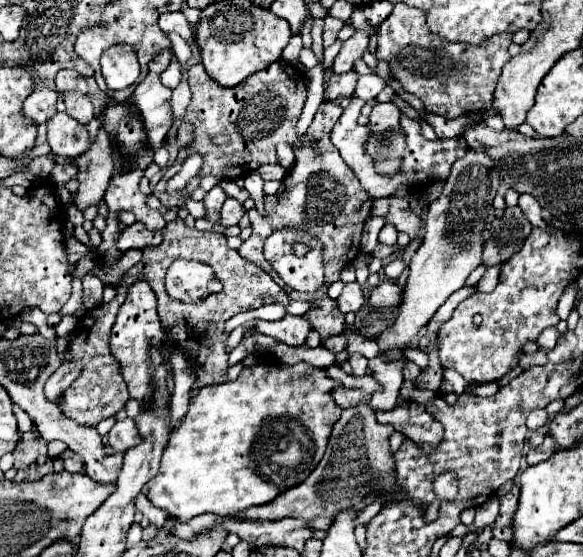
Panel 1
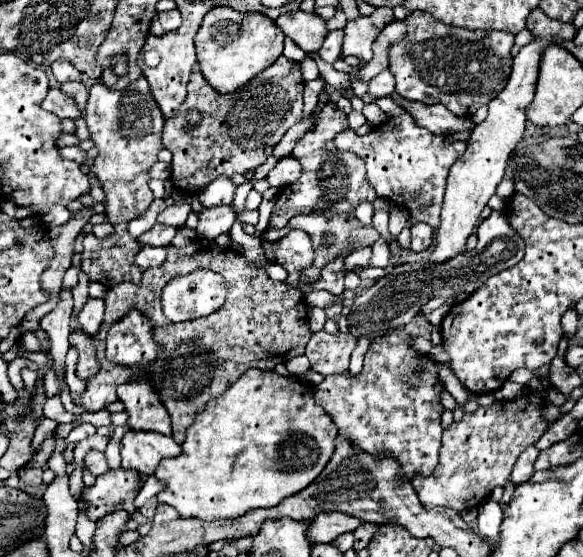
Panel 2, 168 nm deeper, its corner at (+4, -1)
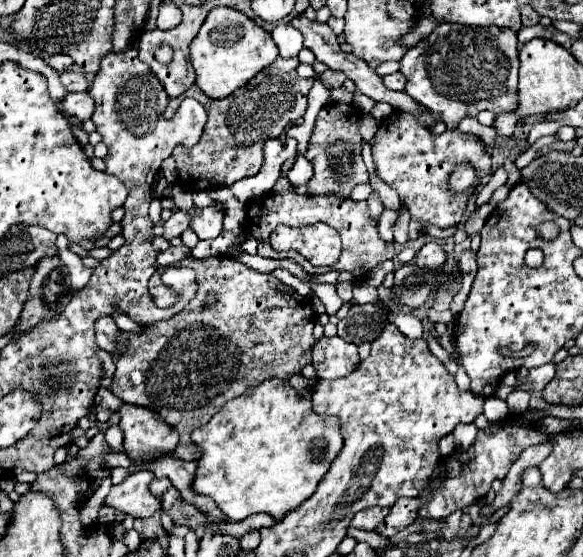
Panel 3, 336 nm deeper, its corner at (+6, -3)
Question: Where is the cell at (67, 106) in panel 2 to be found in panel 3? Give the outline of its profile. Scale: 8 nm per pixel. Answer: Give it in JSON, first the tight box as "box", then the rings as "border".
{"box":[60,93,94,121],"border":[[[68,93],[60,101],[60,109],[68,117],[76,117],[80,121],[86,121],[94,113],[94,101],[90,99],[88,93]]]}

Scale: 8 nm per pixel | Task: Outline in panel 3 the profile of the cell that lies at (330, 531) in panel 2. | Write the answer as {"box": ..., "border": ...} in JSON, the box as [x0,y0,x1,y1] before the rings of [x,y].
{"box":[350,507,388,531],"border":[[[368,507],[368,509],[362,509],[358,511],[352,521],[350,521],[350,527],[358,527],[358,529],[366,529],[366,531],[374,531],[382,521],[384,517],[388,515],[388,507]]]}

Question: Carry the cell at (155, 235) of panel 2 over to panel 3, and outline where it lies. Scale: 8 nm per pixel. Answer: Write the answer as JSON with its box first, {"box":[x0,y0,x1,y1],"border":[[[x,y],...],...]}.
{"box":[162,211,190,241],"border":[[[176,211],[176,213],[164,223],[164,233],[162,233],[162,237],[164,237],[166,241],[172,241],[174,237],[182,235],[184,229],[188,229],[188,223],[190,223],[190,215],[184,213],[184,211]]]}

